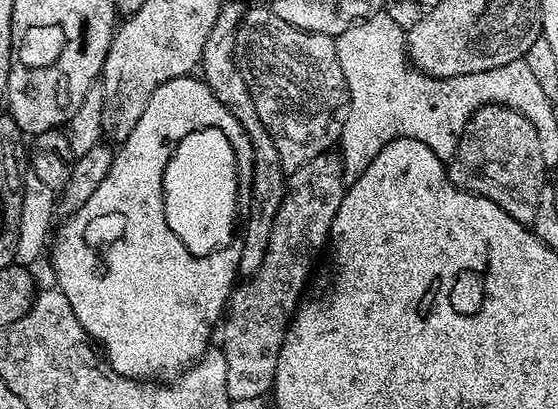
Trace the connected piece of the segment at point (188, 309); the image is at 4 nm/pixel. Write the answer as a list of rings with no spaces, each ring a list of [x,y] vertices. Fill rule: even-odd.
[[[188,76],[186,78],[174,78],[165,84],[161,84],[161,88],[157,88],[157,92],[153,92],[153,96],[149,96],[149,104],[145,104],[145,112],[141,112],[141,120],[137,120],[137,125],[133,127],[133,132],[129,132],[129,136],[118,147],[113,164],[109,168],[109,172],[105,176],[105,180],[101,180],[97,192],[93,192],[93,196],[89,196],[89,200],[85,200],[85,204],[77,213],[70,215],[66,219],[67,222],[58,230],[53,238],[51,250],[51,266],[55,269],[55,278],[58,289],[62,290],[64,296],[69,300],[71,310],[77,316],[77,320],[83,325],[83,331],[87,333],[87,337],[92,343],[103,345],[102,353],[105,355],[105,361],[115,373],[122,378],[133,378],[136,380],[174,380],[183,371],[191,365],[195,359],[203,355],[203,351],[208,349],[211,338],[211,329],[220,325],[221,319],[224,317],[228,302],[231,301],[231,291],[237,285],[237,275],[239,267],[235,262],[223,262],[223,258],[235,258],[235,254],[207,254],[199,257],[191,254],[189,248],[185,246],[174,234],[173,228],[169,228],[169,224],[165,220],[165,204],[163,203],[163,173],[169,164],[171,154],[175,150],[175,146],[187,134],[187,130],[191,130],[191,126],[208,126],[220,129],[221,132],[229,132],[233,134],[233,141],[239,142],[239,133],[243,131],[241,124],[237,122],[237,116],[233,116],[233,112],[229,112],[229,108],[225,106],[217,98],[215,93],[207,87],[206,82],[199,76]]]

